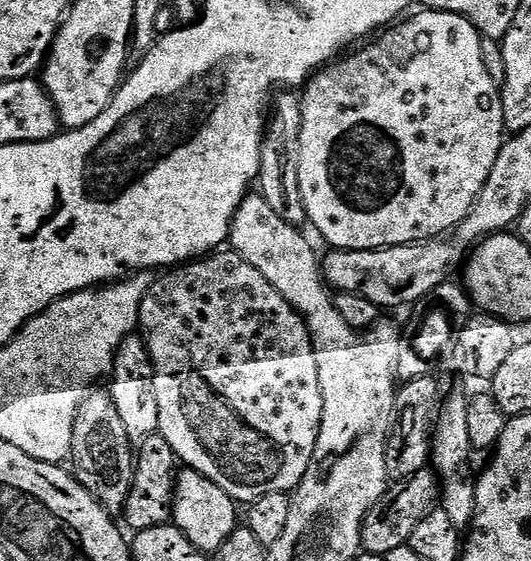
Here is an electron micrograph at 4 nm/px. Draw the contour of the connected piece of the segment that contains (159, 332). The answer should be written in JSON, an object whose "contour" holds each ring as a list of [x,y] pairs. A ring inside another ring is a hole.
{"contour":[[[233,251],[218,252],[211,252],[201,259],[191,260],[163,272],[166,274],[159,281],[157,278],[144,295],[138,319],[141,336],[150,349],[150,358],[154,364],[156,404],[160,410],[158,432],[164,439],[168,439],[168,447],[172,447],[185,468],[195,469],[200,475],[212,479],[212,483],[216,483],[216,487],[224,490],[234,502],[249,503],[269,493],[290,493],[304,479],[312,463],[322,422],[320,375],[316,367],[314,342],[310,339],[310,331],[302,316],[283,299],[276,287],[272,287],[272,283],[268,283],[268,279],[264,279],[264,275],[260,275],[260,271],[256,271],[256,267],[252,267],[252,263],[248,263],[248,259]]]}

